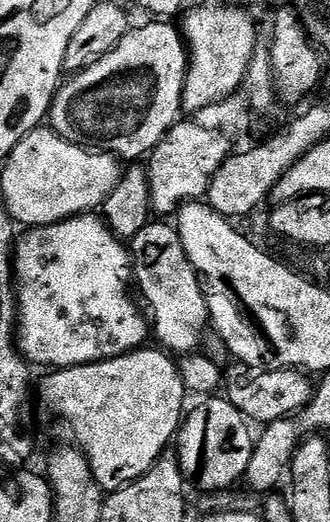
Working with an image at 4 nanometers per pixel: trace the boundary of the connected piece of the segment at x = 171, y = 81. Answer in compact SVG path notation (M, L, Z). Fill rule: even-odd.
M148 21L145 27L133 26L110 53L98 57L81 71L69 74L61 82L48 111L47 126L58 137L79 147L115 155L117 160L140 161L164 140L164 135L182 115L184 78L188 76L190 58L184 36L168 21Z

